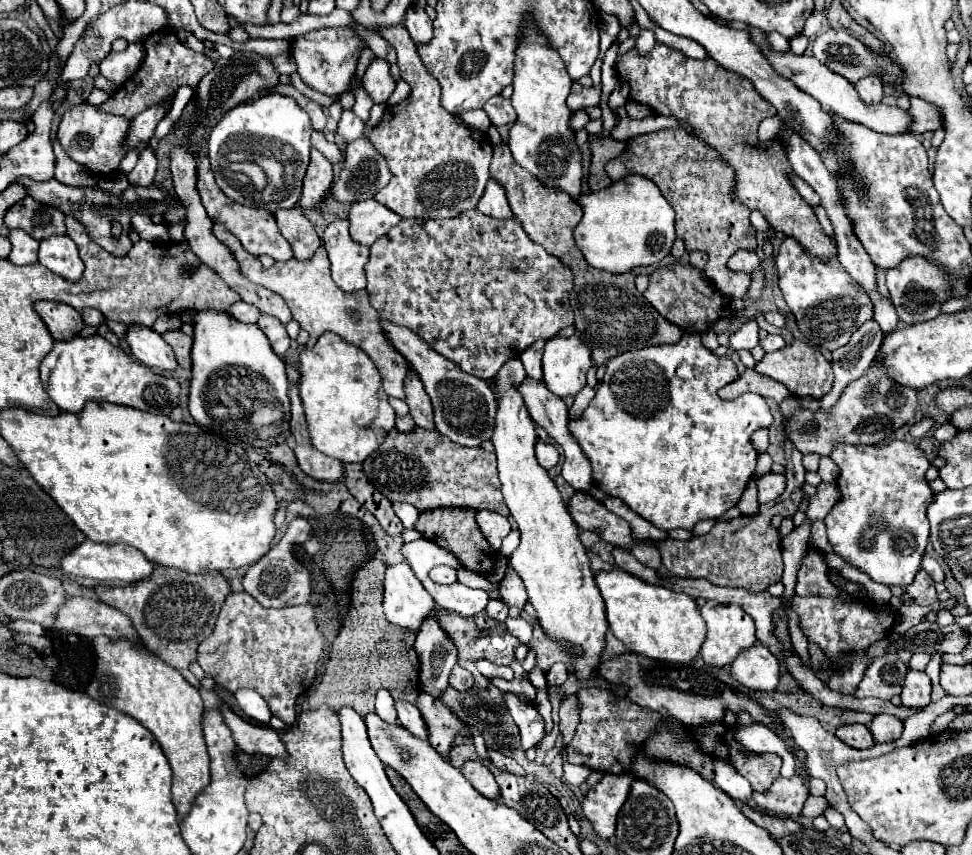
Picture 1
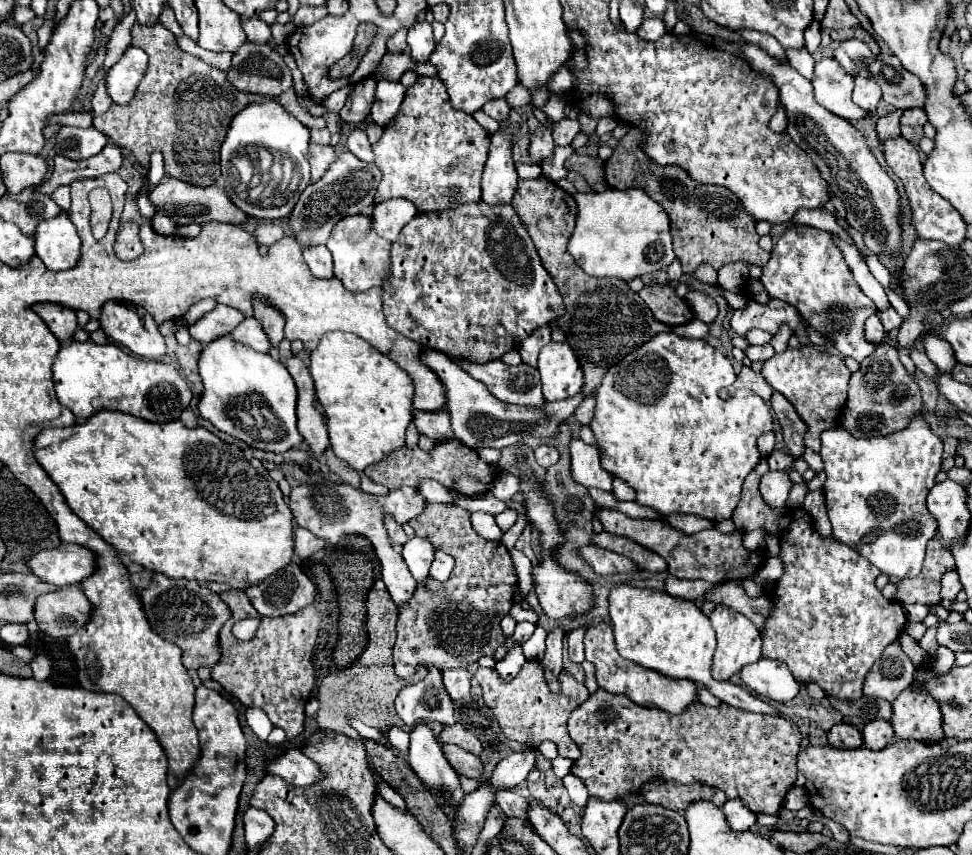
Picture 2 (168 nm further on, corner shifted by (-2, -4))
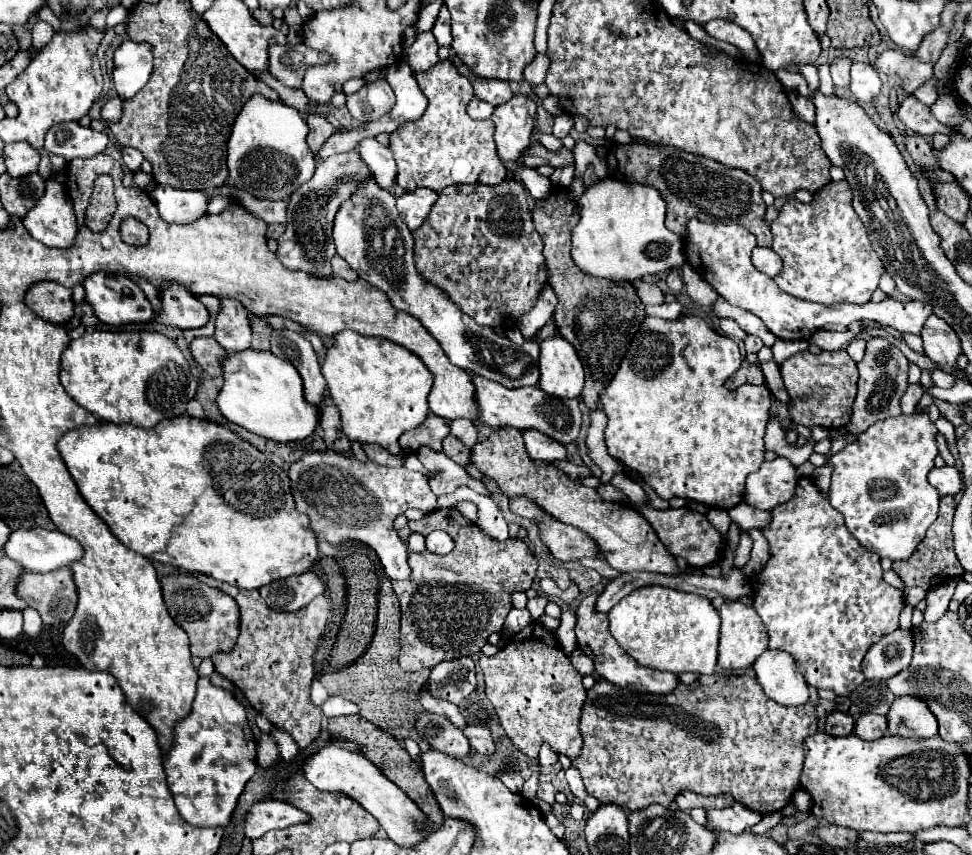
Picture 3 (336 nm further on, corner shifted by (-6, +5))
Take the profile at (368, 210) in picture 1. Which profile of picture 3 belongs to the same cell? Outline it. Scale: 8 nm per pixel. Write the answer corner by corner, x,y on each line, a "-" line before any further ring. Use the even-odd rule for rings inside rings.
416,189
416,191
402,193
400,197
396,197
398,213
410,231
416,229
418,225
422,225
422,221
426,219
426,215
432,209
436,197
438,197
438,193
434,193
432,189

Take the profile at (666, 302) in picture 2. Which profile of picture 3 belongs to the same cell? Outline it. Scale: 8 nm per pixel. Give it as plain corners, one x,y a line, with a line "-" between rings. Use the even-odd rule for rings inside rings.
634,281
636,289
638,289
638,295
640,299
646,303
646,305
662,305
664,303
664,293
660,291
658,285
654,283
646,283
646,281

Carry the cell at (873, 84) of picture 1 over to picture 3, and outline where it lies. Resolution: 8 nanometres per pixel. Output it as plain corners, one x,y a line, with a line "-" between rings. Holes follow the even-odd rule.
854,63
850,71
850,91
858,103
872,101
880,91
880,75
870,63

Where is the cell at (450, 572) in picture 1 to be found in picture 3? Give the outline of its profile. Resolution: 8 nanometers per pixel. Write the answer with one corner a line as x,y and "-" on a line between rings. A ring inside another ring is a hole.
434,531
426,535
426,549
434,555
448,555
454,549
454,541
446,531

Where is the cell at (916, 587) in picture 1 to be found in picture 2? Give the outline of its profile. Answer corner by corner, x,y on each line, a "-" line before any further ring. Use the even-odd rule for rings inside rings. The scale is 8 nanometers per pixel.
932,538
926,548
926,560
924,560
922,572
916,578
898,580
894,598
902,606
938,604
940,602
940,580
950,570
954,570
954,558
950,550
938,538

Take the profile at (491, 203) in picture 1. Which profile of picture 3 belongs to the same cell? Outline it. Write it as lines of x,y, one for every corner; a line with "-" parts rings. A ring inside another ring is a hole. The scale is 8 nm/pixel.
514,95
506,105
496,107
492,113
492,121
496,125
494,129
494,141
498,147
498,157
502,161
518,161
524,153
524,149
530,145
530,137
534,131
534,115
536,115
536,103
526,95

